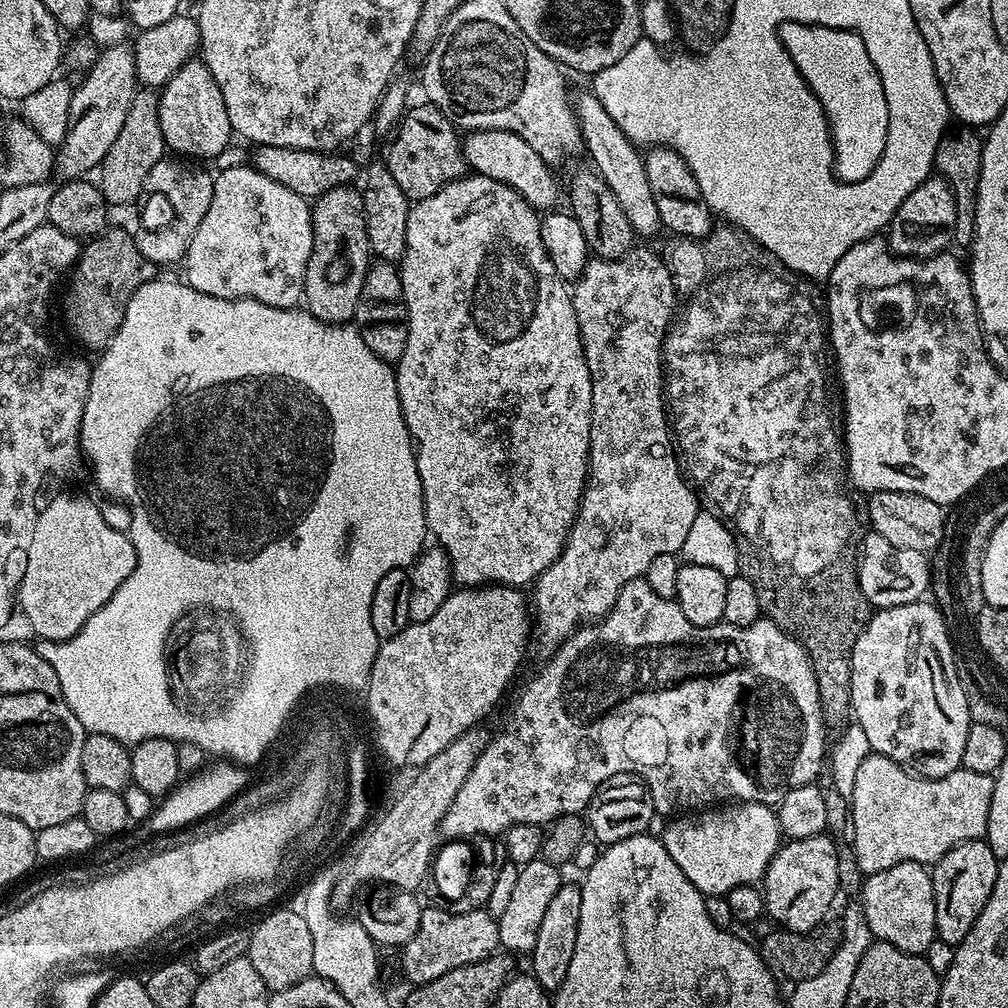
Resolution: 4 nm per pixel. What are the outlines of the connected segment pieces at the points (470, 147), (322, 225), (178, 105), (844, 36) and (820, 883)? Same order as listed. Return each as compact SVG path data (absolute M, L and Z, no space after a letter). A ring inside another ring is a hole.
M485 128L469 131L463 137L465 159L473 171L486 178L494 178L506 186L510 186L531 208L552 210L557 207L556 199L560 196L560 184L551 172L549 161L544 160L516 132L507 132L505 128ZM544 208L544 209L543 209Z
M345 186L315 197L312 204L312 229L314 246L310 252L310 262L306 266L303 303L307 311L323 324L348 324L356 315L356 307L362 298L362 286L370 267L361 189Z
M203 59L187 60L164 85L159 93L158 122L162 122L162 138L165 149L180 158L197 156L208 160L211 156L220 156L234 140L230 126L230 114L226 114L226 102L214 74L205 66Z
M796 20L781 24L778 35L794 66L798 66L808 88L818 98L824 117L828 120L836 179L842 184L853 184L870 178L885 150L890 130L890 110L886 106L886 90L882 86L882 78L874 62L870 62L868 44L862 42L862 38L851 28L827 28L821 24L800 24Z
M825 834L781 843L764 871L762 891L767 919L777 920L781 929L812 934L821 927L824 915L840 892L838 854L841 849ZM817 927L817 928L816 928Z

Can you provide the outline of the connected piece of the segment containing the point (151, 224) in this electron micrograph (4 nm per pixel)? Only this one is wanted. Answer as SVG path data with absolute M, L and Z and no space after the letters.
M180 158L160 160L144 183L144 209L140 212L142 227L138 233L142 236L145 254L151 254L157 266L183 261L202 218L206 218L206 210L210 210L210 198L214 194L213 173L191 168L188 164L191 163Z

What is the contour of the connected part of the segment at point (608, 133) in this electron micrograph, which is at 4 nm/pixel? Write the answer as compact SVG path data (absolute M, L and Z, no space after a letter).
M595 94L587 95L580 101L577 99L574 104L576 119L580 121L583 147L586 152L588 148L589 154L598 164L597 171L601 179L615 193L618 204L625 211L626 218L630 218L630 224L637 237L652 236L656 231L661 231L662 225L652 187L648 185L648 169L642 159L641 149L632 143L631 138L618 126L618 122L610 118L600 99Z

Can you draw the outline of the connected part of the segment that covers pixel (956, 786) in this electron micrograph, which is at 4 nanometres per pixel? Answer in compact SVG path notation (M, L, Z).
M869 754L858 766L854 777L852 803L852 848L850 856L865 877L878 874L878 870L890 870L898 862L918 862L931 866L962 842L983 840L986 834L986 818L990 818L990 794L994 794L992 776L966 770L963 766L954 769L948 776L926 780L923 776L902 767L885 756Z

